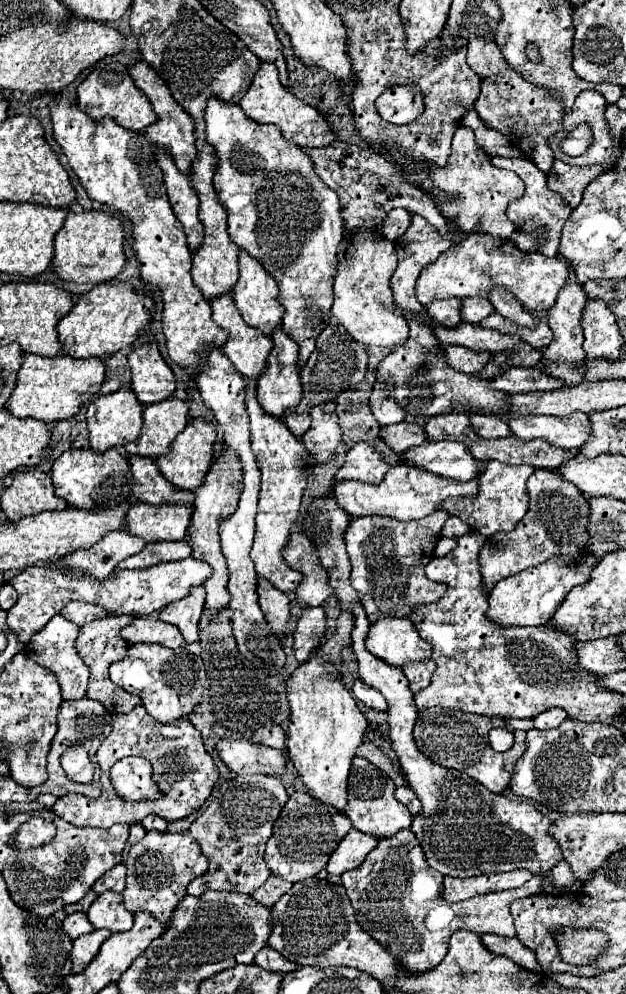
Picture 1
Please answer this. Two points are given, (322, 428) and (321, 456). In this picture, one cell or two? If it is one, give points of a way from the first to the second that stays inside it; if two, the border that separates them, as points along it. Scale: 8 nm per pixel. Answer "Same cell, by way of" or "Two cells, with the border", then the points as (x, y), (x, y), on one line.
Same cell, by way of (334, 439), (325, 445)

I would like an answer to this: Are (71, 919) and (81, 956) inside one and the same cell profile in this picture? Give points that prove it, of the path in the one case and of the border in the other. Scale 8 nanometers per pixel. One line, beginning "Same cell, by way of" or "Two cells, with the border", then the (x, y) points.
Two cells, with the border (73, 941), (76, 940), (76, 938), (83, 936), (84, 934), (91, 934), (93, 931), (96, 930)

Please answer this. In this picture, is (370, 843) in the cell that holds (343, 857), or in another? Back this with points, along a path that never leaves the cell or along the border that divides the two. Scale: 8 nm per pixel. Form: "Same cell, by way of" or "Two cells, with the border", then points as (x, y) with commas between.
Same cell, by way of (356, 853)

